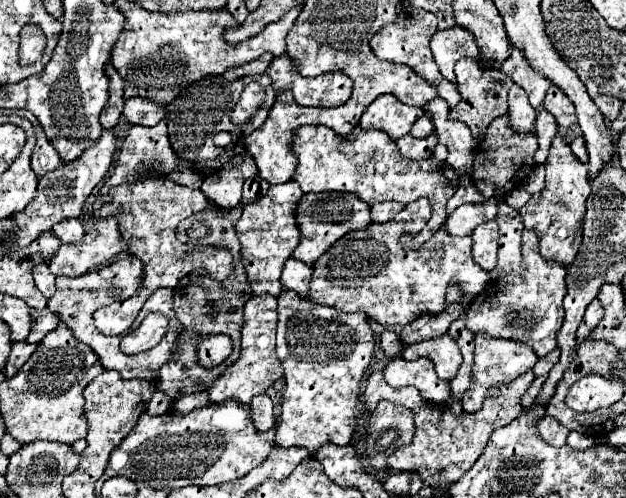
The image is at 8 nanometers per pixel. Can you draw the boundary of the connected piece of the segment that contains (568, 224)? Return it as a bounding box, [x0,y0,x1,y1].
[519,133,591,265]

